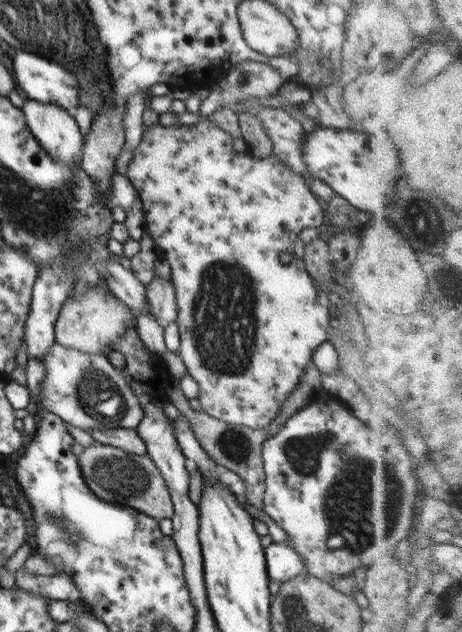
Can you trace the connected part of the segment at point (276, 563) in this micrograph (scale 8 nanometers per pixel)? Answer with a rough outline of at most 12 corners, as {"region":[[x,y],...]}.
{"region":[[286,543],[264,552],[270,581],[282,584],[305,571]]}

